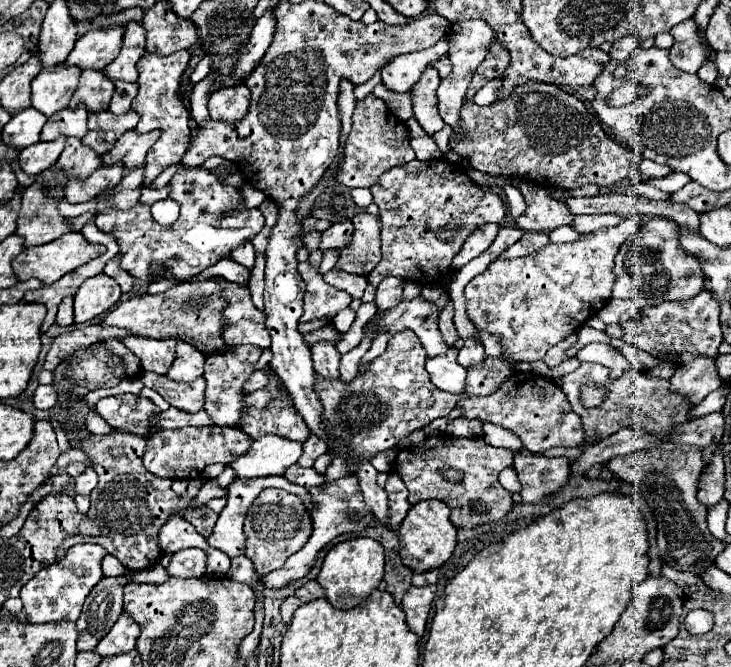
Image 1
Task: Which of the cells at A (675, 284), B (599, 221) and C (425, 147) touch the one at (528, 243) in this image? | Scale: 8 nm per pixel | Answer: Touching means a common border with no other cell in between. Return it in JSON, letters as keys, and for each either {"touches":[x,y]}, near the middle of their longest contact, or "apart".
{"A":"apart","B":"apart","C":"apart"}

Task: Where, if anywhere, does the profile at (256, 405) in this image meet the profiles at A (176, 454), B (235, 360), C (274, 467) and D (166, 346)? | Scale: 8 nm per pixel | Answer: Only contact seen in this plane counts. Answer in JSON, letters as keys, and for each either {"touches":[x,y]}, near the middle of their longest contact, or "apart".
{"A":{"touches":[247,433]},"B":{"touches":[244,410]},"C":{"touches":[280,436]},"D":"apart"}

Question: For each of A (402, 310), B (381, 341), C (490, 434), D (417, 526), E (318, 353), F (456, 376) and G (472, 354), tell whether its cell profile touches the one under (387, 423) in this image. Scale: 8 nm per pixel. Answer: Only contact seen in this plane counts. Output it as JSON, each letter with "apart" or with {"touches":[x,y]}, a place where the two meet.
{"A":{"touches":[417,336]},"B":{"touches":[378,354]},"C":"apart","D":"apart","E":{"touches":[326,377]},"F":{"touches":[440,388]},"G":{"touches":[477,363]}}

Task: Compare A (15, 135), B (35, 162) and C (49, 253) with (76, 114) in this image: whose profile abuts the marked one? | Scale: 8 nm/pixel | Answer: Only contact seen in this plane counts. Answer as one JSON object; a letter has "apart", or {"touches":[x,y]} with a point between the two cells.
{"A":{"touches":[42,128]},"B":{"touches":[53,139]},"C":"apart"}

